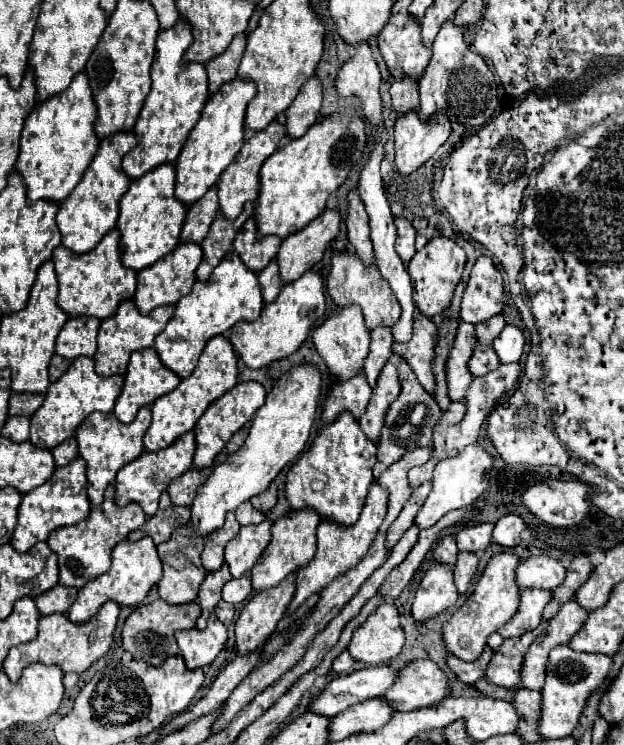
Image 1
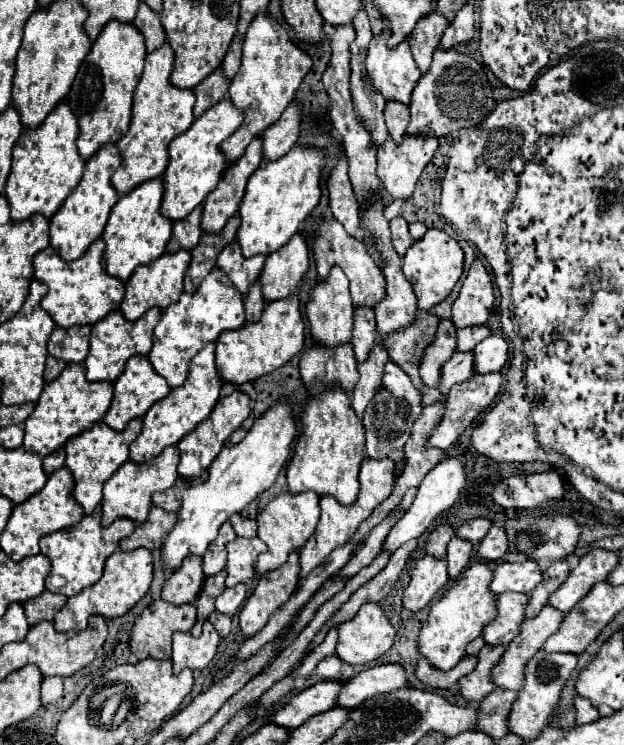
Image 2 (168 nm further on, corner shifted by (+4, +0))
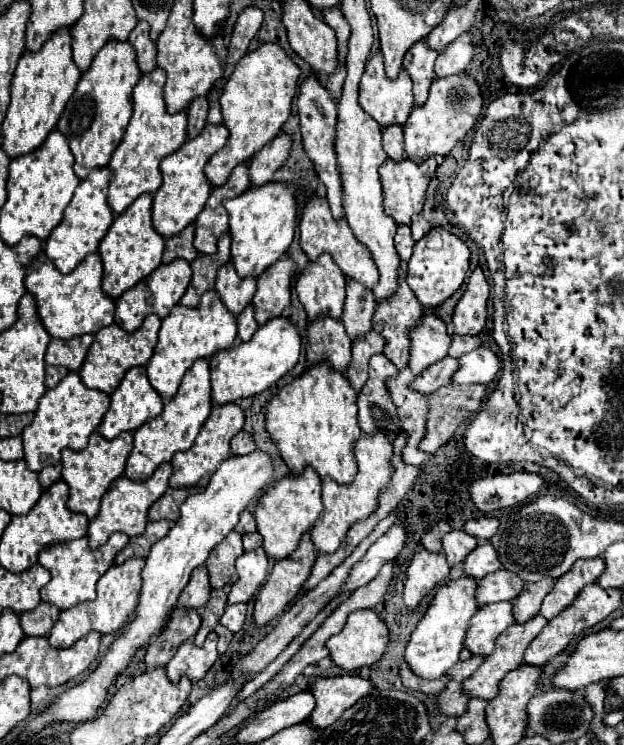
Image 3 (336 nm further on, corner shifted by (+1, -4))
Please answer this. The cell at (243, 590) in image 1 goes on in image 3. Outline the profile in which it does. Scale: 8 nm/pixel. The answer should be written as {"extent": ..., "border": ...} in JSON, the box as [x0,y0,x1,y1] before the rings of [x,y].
{"extent":[220,603,246,631],"border":[[[238,603],[238,605],[226,605],[226,611],[220,619],[220,623],[230,629],[230,631],[240,631],[242,623],[244,623],[244,617],[246,617],[246,603]]]}

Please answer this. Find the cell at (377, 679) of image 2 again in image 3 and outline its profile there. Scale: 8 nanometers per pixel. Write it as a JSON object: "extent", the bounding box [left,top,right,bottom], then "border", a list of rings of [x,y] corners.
{"extent":[308,675,374,729],"border":[[[360,675],[316,679],[310,685],[310,691],[316,697],[316,709],[308,721],[312,721],[312,725],[318,725],[318,729],[324,729],[372,689],[374,683]]]}

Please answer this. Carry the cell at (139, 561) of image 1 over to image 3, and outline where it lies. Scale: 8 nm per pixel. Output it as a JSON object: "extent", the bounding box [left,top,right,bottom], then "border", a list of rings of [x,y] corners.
{"extent":[48,557,146,647],"border":[[[134,557],[130,561],[124,561],[122,565],[112,565],[98,581],[98,597],[94,601],[84,601],[68,611],[60,611],[60,619],[52,627],[48,641],[52,647],[70,647],[74,645],[80,637],[84,637],[90,631],[100,631],[102,635],[114,633],[120,629],[136,611],[138,599],[140,599],[140,589],[142,589],[142,565],[146,561],[140,557]]]}

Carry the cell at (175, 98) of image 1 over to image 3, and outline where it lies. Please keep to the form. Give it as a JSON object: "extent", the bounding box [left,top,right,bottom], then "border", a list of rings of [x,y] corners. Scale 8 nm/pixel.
{"extent":[108,67,188,213],"border":[[[156,67],[150,73],[144,73],[142,79],[136,83],[132,101],[134,101],[134,115],[126,127],[122,143],[114,151],[108,167],[110,167],[110,185],[108,185],[108,203],[114,213],[122,213],[132,201],[136,201],[142,193],[156,193],[162,185],[160,161],[174,153],[182,143],[188,139],[188,115],[180,111],[170,115],[166,111],[166,103],[162,99],[162,85],[166,81],[164,69]]]}

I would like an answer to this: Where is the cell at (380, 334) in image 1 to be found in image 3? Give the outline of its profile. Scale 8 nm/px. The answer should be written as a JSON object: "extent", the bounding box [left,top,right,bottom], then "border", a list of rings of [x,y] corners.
{"extent":[342,281,376,341],"border":[[[348,281],[342,323],[352,341],[356,341],[358,337],[364,337],[368,331],[372,331],[374,309],[376,309],[376,301],[374,301],[372,291],[362,287],[362,283]]]}

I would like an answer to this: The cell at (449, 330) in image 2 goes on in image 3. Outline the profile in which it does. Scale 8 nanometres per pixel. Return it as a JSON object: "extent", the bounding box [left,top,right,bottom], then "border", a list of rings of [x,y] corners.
{"extent":[408,313,452,375],"border":[[[426,313],[420,325],[412,331],[412,347],[410,347],[410,361],[408,367],[414,375],[428,369],[434,361],[448,357],[452,339],[446,333],[446,325],[432,313]]]}

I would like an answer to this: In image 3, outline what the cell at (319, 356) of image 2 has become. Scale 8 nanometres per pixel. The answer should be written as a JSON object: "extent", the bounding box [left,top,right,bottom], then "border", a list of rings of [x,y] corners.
{"extent":[306,317,352,373],"border":[[[318,317],[308,327],[306,359],[310,367],[328,363],[334,371],[344,373],[350,365],[352,341],[340,321],[332,317]]]}

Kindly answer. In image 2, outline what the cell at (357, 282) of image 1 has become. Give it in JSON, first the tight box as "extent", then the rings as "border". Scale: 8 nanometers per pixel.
{"extent":[313,219,385,307],"border":[[[335,219],[317,221],[315,237],[313,237],[313,255],[315,255],[315,263],[317,263],[317,273],[321,279],[327,277],[327,273],[331,271],[333,265],[339,265],[343,269],[343,273],[347,275],[347,279],[351,283],[351,297],[353,297],[355,305],[373,307],[385,295],[385,277],[383,277],[381,269],[377,267],[375,259],[369,255],[369,251],[361,239],[347,235],[347,231],[343,229],[343,225],[339,221],[335,221]]]}

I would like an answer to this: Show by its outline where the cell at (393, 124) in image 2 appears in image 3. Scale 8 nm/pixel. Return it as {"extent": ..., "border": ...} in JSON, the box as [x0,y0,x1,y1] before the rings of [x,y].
{"extent":[382,125,404,161],"border":[[[388,125],[388,127],[382,127],[382,135],[384,135],[384,151],[388,153],[388,157],[394,159],[394,161],[404,159],[402,127],[400,127],[400,125]]]}

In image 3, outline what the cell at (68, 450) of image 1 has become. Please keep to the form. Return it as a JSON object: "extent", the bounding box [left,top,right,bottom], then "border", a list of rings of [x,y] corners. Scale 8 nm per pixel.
{"extent":[40,463,62,489],"border":[[[56,463],[56,465],[48,465],[46,469],[40,471],[40,483],[44,489],[48,489],[52,483],[56,483],[60,479],[60,467],[62,465]]]}

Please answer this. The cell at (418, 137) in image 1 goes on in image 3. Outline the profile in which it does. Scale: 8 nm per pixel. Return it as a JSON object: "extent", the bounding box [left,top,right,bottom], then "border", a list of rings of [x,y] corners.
{"extent":[378,157,438,223],"border":[[[428,157],[422,163],[416,163],[416,161],[410,161],[410,159],[402,159],[402,161],[386,159],[380,165],[378,173],[380,173],[380,181],[382,181],[382,193],[384,193],[384,211],[392,219],[396,219],[396,223],[410,223],[412,215],[420,213],[420,209],[424,205],[426,187],[430,183],[436,167],[438,167],[436,157]]]}

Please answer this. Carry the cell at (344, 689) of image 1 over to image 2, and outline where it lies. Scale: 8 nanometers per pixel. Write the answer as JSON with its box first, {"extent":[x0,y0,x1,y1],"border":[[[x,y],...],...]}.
{"extent":[267,681,341,729],"border":[[[319,681],[299,695],[291,697],[291,701],[275,711],[273,715],[267,717],[269,723],[285,727],[285,729],[295,729],[299,727],[307,717],[313,717],[315,713],[323,713],[333,707],[335,697],[339,695],[341,681]]]}

